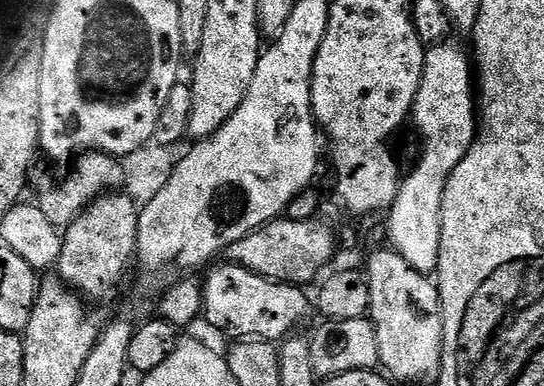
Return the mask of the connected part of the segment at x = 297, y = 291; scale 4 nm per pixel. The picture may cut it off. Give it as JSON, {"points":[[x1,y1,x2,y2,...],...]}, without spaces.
{"points":[[232,262,224,263,208,269,210,272,203,279,201,302,205,320,230,337,280,342,308,314,309,300,300,287,268,280]]}

